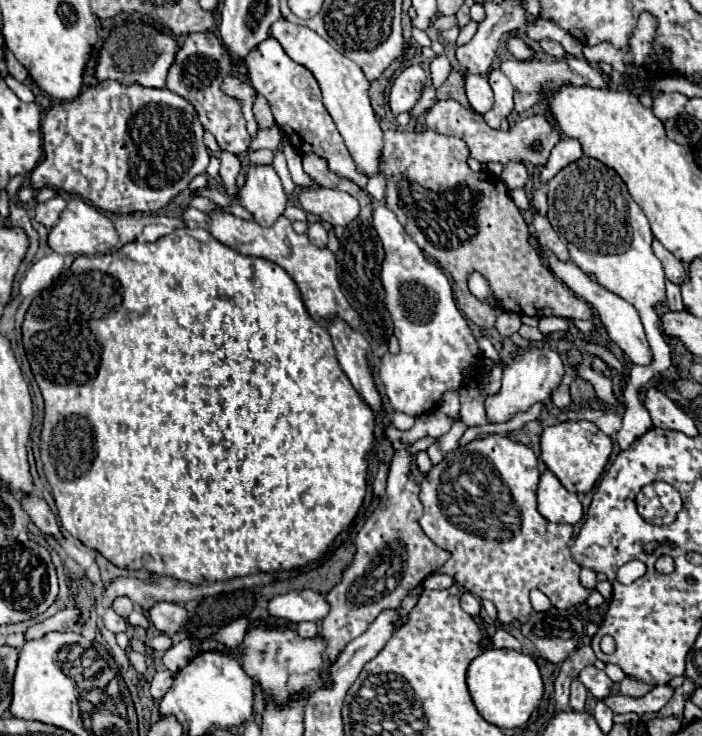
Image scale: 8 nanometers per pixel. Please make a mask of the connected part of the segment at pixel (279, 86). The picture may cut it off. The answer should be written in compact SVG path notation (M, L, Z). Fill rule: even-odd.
M268 36L264 42L260 42L260 46L256 46L256 50L252 50L252 54L248 54L248 58L244 58L244 66L248 66L248 78L250 78L252 88L258 94L268 98L274 120L280 126L280 130L290 138L290 142L302 154L304 152L320 154L322 158L328 160L330 170L334 170L336 174L340 174L344 178L354 180L360 188L366 188L368 178L356 170L356 166L348 154L348 148L344 146L344 140L342 140L340 132L336 130L332 116L328 114L328 110L322 104L322 92L320 92L320 86L318 86L314 74L306 66L292 62L292 58L288 58L288 54L280 46L280 42L272 36Z

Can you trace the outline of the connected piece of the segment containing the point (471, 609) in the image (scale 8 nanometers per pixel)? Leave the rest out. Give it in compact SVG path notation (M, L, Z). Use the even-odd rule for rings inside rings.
M464 592L462 594L462 610L464 612L468 612L470 616L478 616L478 612L480 612L480 600L476 598L476 596L472 596L470 592Z

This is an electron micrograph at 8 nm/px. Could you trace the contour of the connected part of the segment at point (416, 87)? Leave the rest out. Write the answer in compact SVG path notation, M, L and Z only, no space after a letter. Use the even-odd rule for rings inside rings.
M412 64L408 68L404 68L390 90L390 110L394 116L398 116L400 112L410 112L414 108L414 104L420 100L422 94L422 86L424 86L424 70L418 64Z

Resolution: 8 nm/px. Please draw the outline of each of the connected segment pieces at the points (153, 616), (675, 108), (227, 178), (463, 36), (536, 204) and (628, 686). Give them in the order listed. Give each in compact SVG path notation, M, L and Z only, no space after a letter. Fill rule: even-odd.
M158 602L148 610L148 618L156 630L164 634L176 634L182 628L182 624L188 620L188 610L180 604Z
M680 92L674 94L658 94L652 96L652 112L664 122L668 118L678 116L680 112L684 112L684 104L686 104L686 96Z
M220 152L219 174L222 178L223 186L227 195L237 198L239 187L236 184L236 177L242 170L240 159L230 152Z
M471 20L466 26L460 28L460 34L456 40L456 45L462 46L468 43L476 33L479 23Z
M536 188L536 190L532 192L532 208L534 208L534 210L536 210L538 214L546 216L546 210L548 210L548 204L546 204L546 194L544 194L544 190Z
M624 678L620 682L620 692L624 692L626 696L644 696L650 690L652 690L650 684L644 684L644 682L636 680L636 678Z

